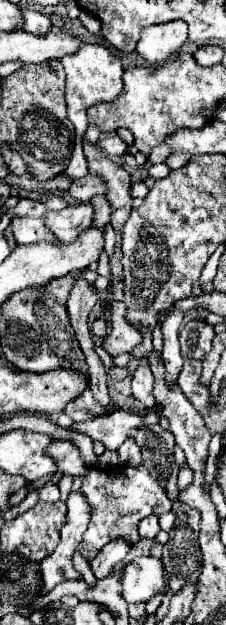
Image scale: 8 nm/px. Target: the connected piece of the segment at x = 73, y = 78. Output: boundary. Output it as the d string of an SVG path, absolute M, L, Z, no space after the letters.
M81 44L79 52L73 56L65 56L61 58L61 64L65 68L67 74L67 90L65 90L65 98L67 98L67 116L75 126L75 136L77 136L77 144L71 156L69 166L65 168L63 176L71 178L71 180L79 180L81 176L87 174L87 160L83 154L83 136L85 136L85 112L93 106L93 104L101 104L101 102L109 102L115 100L121 94L123 88L123 66L119 56L103 46L103 44Z

